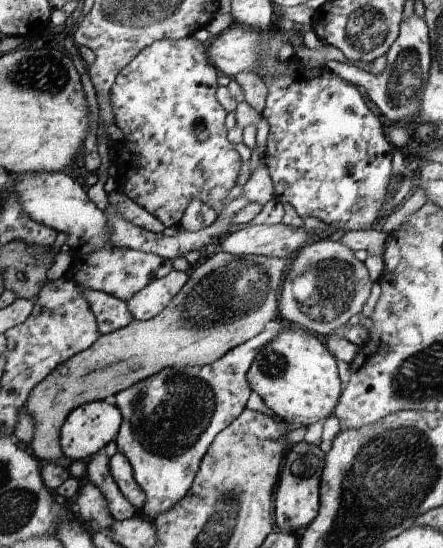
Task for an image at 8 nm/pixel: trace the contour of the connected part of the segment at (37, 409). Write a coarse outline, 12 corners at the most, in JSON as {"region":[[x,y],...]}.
{"region":[[215,252],[157,317],[101,335],[25,403],[36,458],[69,414],[216,362],[278,316],[278,257]]}

